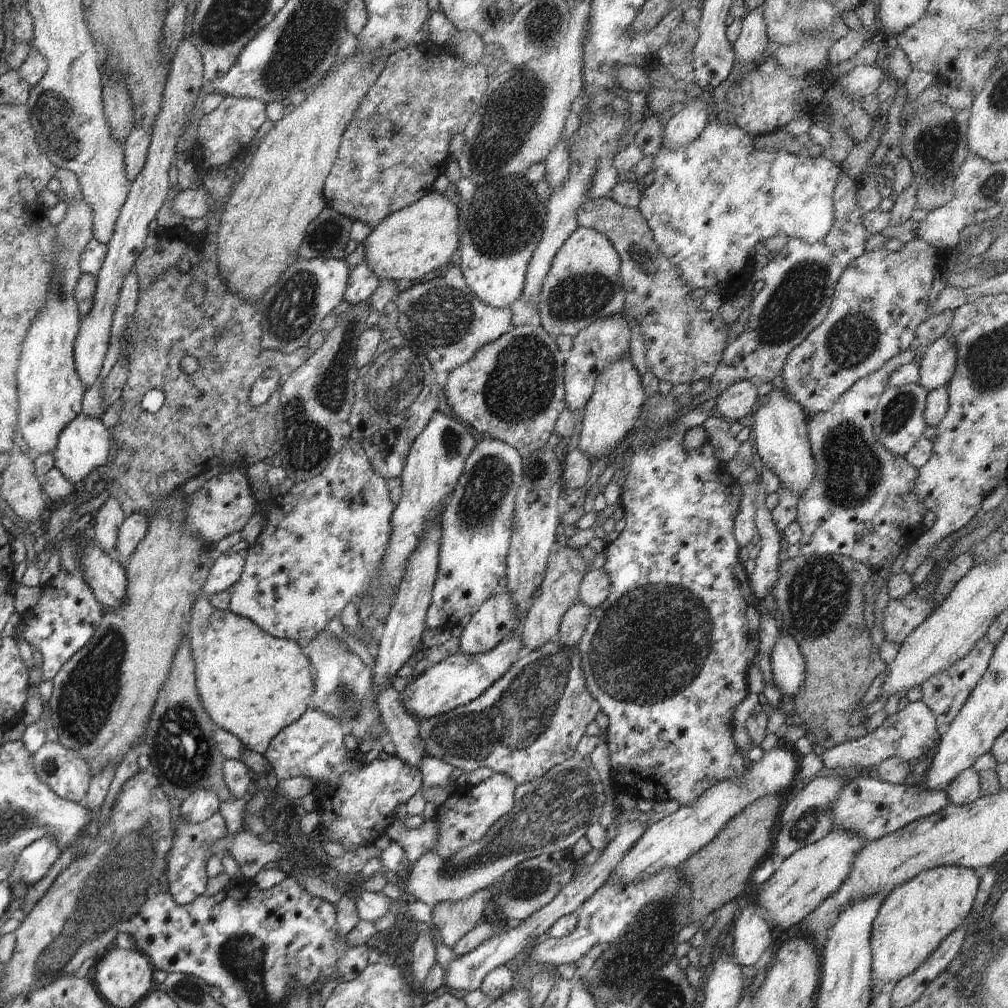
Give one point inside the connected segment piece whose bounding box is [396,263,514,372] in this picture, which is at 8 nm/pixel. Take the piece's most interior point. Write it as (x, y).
(441, 316)

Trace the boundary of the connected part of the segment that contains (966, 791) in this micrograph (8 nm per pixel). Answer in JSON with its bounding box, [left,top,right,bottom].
[945,767,981,805]

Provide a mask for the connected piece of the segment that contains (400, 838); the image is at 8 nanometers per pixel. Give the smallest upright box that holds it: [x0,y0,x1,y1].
[386,818,437,865]

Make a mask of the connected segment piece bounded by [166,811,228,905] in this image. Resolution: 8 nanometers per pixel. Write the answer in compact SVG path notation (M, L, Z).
M220 811L201 823L185 823L181 818L179 818L176 823L176 837L173 838L173 847L167 859L167 888L171 892L173 899L179 905L187 905L193 900L196 900L200 895L203 895L206 890L206 883L208 880L205 869L206 862L212 856L207 851L207 846L211 842L226 836L228 833Z

